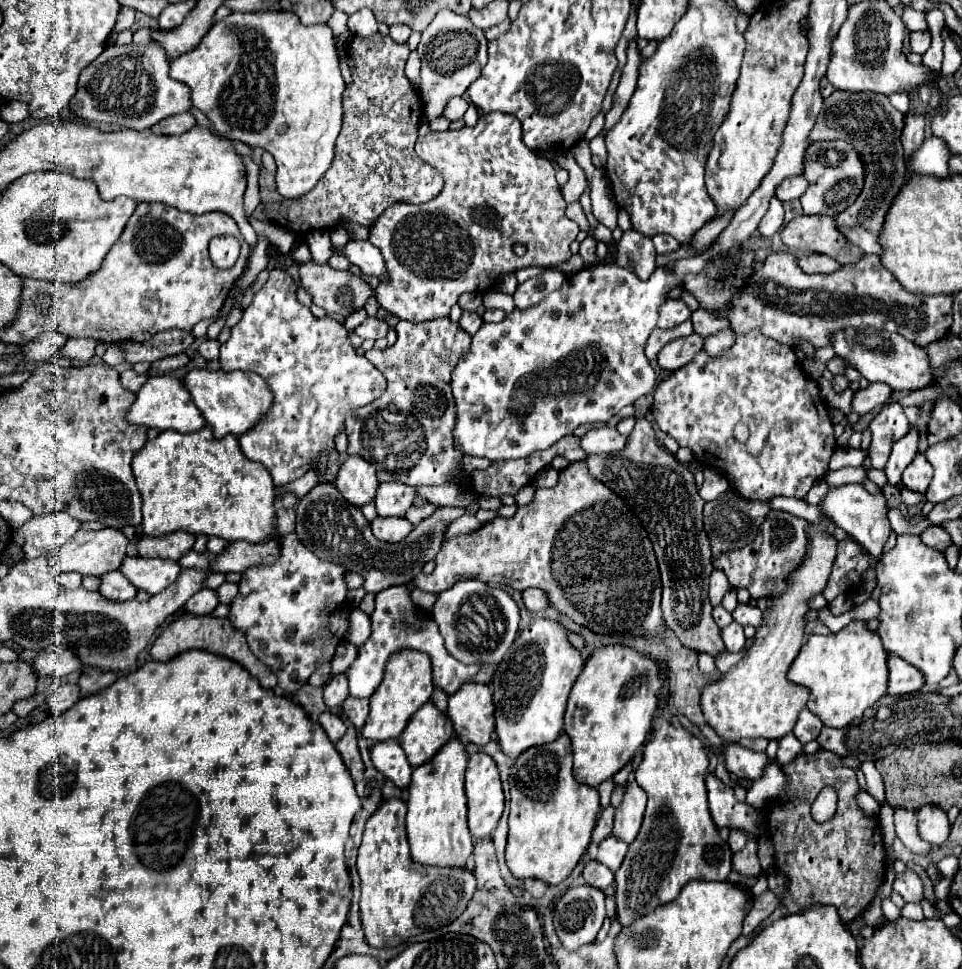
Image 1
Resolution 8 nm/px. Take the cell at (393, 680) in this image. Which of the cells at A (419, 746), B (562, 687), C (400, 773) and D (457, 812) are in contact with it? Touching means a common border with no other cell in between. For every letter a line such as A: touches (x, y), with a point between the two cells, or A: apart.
A: touches (410, 718)
B: apart
C: touches (384, 740)
D: apart

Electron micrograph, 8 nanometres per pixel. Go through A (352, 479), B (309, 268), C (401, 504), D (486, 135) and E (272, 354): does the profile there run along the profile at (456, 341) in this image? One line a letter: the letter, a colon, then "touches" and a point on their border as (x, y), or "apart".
A: touches (368, 462)
B: apart
C: touches (398, 482)
D: touches (422, 321)
E: touches (380, 372)

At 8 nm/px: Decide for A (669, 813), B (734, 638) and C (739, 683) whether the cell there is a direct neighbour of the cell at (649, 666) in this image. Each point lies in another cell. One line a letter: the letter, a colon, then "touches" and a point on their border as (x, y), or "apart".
A: touches (653, 724)
B: apart
C: apart

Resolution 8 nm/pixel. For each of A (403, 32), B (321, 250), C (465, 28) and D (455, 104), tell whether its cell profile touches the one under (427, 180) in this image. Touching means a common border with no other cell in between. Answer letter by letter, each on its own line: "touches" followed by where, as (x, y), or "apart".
A: touches (395, 40)
B: touches (317, 230)
C: touches (421, 101)
D: apart

